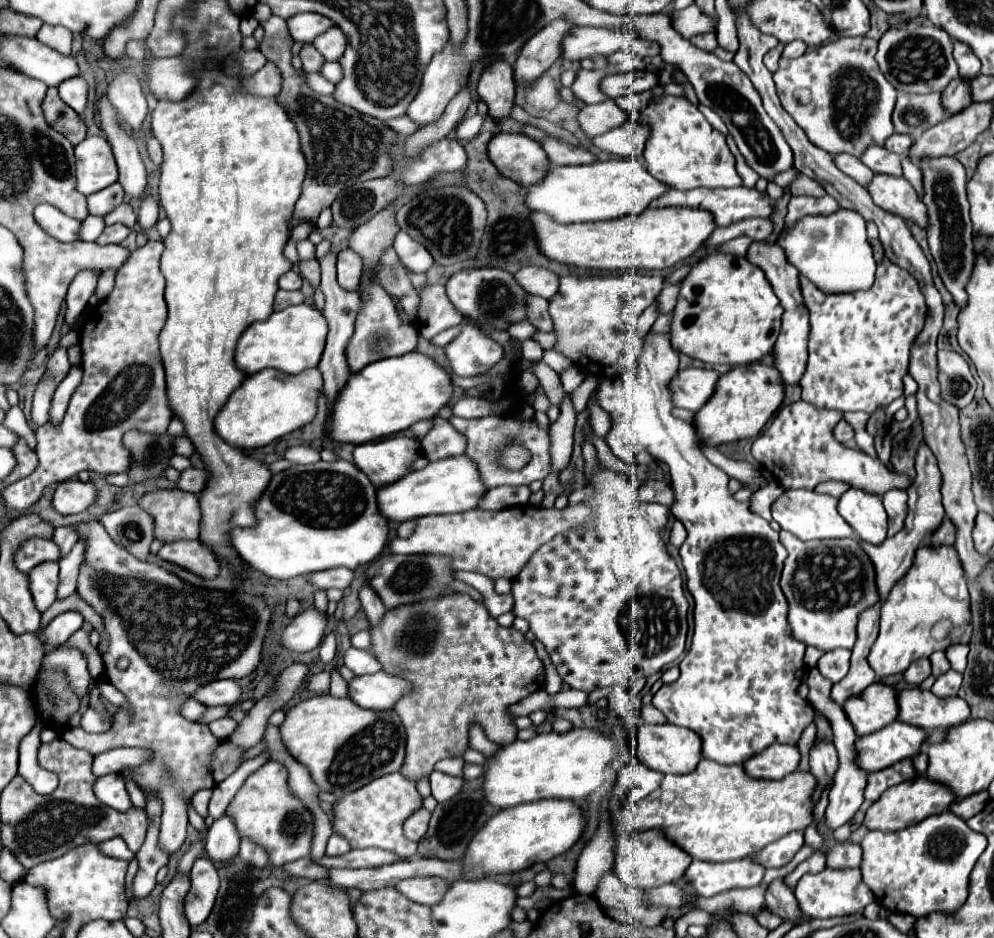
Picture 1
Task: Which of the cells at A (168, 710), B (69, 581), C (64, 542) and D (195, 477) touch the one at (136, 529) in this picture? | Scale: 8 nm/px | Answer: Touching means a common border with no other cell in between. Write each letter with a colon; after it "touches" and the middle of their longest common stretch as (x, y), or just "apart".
A: touches (118, 543)
B: apart
C: apart
D: apart

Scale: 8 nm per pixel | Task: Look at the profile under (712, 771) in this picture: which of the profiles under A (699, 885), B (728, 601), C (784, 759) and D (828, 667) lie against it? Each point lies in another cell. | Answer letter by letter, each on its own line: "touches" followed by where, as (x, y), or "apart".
A: touches (721, 862)
B: touches (721, 763)
C: touches (761, 778)
D: apart

